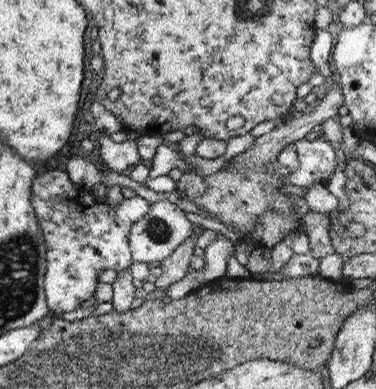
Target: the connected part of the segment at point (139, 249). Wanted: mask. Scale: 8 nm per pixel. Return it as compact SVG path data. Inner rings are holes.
M160 200L150 206L149 212L140 220L136 220L130 226L130 252L133 261L140 263L152 263L154 261L164 261L168 258L178 245L184 240L188 240L194 232L194 222L191 222L184 210L181 210L174 202L170 200Z

